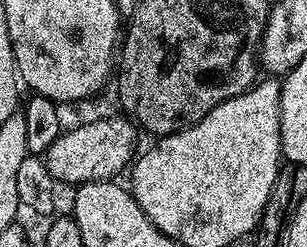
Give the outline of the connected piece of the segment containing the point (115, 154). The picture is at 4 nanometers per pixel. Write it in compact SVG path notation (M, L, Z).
M126 116L103 117L88 125L68 128L47 148L45 162L49 175L64 186L78 187L94 181L109 181L118 178L118 173L128 168L136 156L135 133L137 126Z

